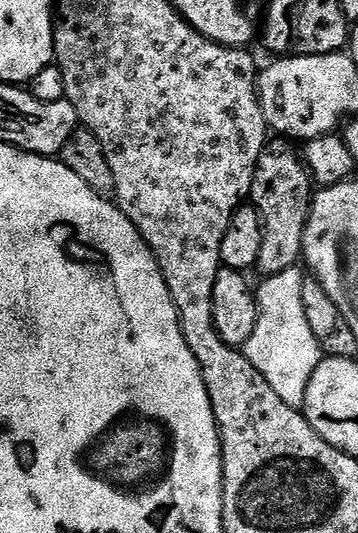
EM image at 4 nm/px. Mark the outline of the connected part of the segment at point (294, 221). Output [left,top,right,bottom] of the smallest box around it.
[250,139,314,278]

